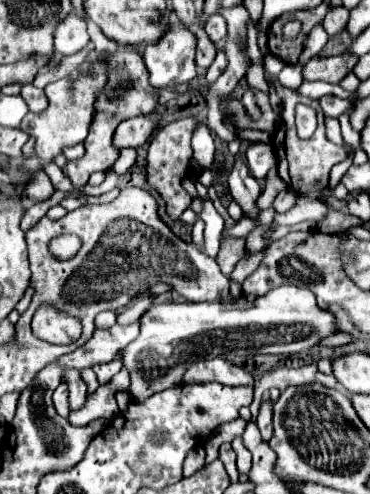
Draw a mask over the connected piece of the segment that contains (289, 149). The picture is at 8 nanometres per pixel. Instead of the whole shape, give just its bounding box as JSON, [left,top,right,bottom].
[272,82,348,194]

